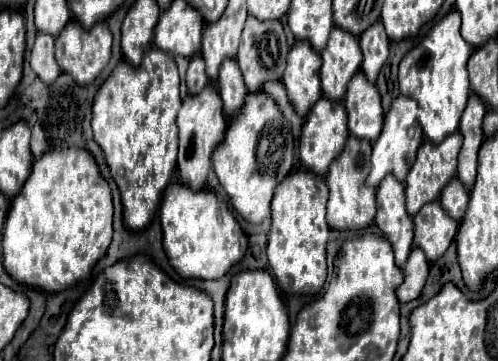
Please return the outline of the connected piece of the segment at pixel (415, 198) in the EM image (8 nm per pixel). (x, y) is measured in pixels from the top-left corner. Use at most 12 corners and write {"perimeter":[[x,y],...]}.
{"perimeter":[[458,130],[418,148],[406,184],[414,216],[456,176]]}

